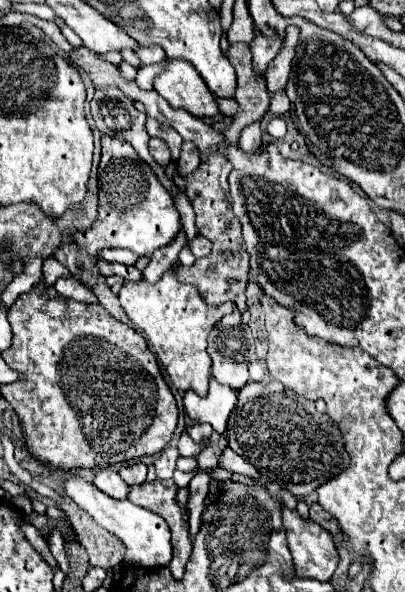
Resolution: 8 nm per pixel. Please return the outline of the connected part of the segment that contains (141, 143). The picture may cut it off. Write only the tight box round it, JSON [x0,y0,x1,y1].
[90,86,174,190]

